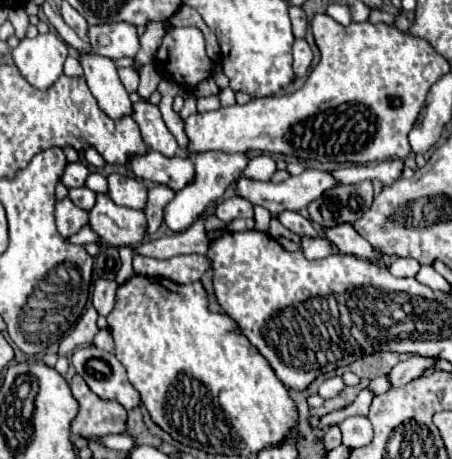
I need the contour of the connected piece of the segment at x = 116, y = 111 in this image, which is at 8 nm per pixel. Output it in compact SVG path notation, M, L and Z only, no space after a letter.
M84 52L80 54L80 64L84 68L84 78L88 82L88 88L98 100L98 106L110 118L128 116L132 112L132 102L118 78L114 62L94 52Z

